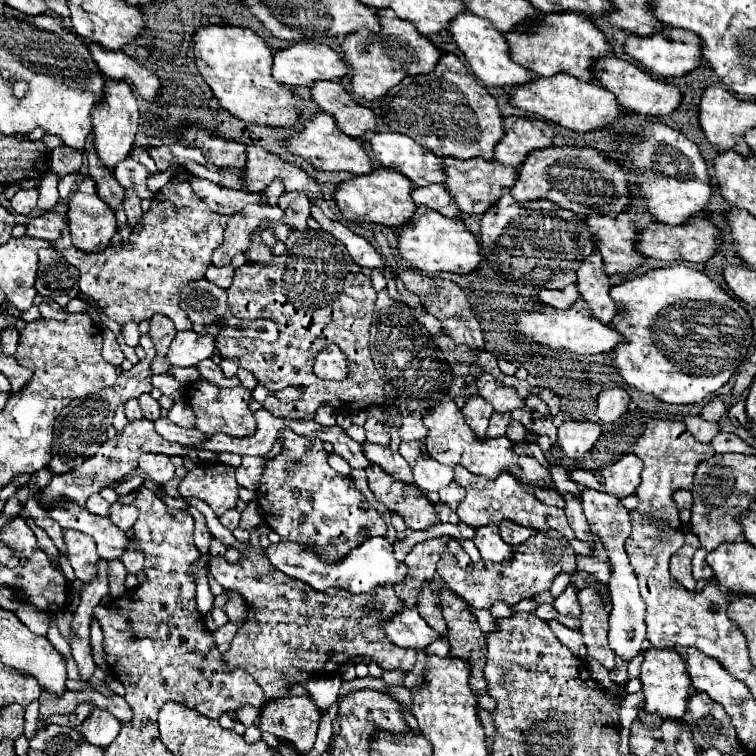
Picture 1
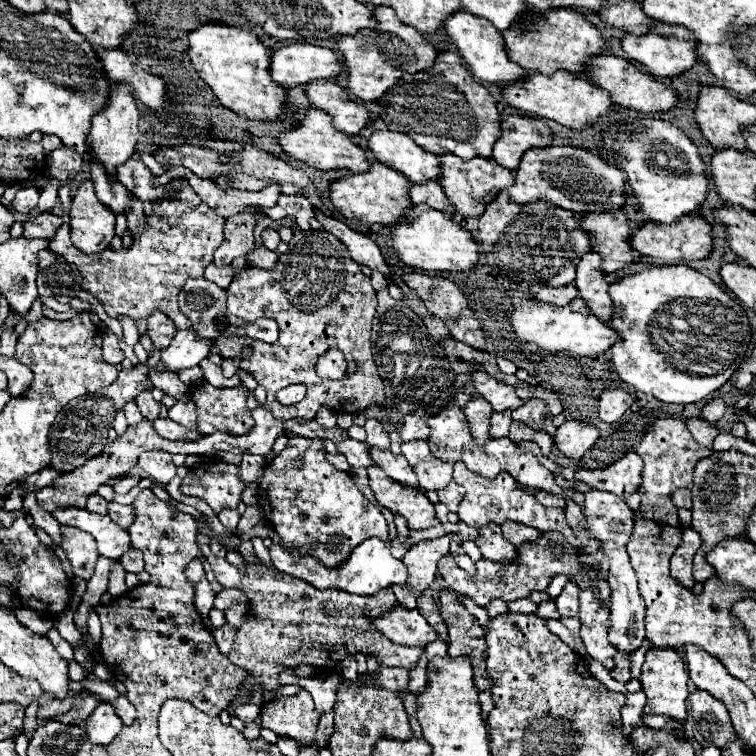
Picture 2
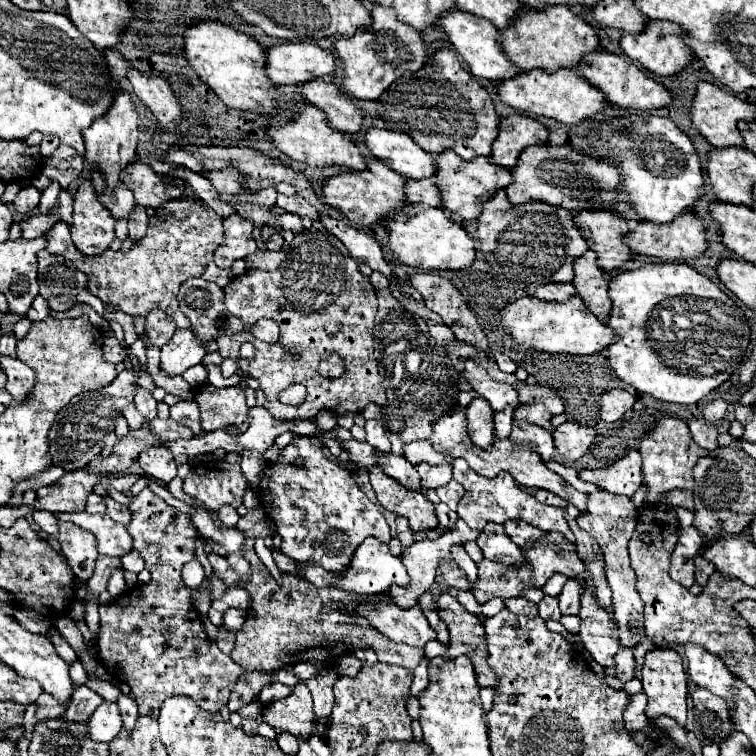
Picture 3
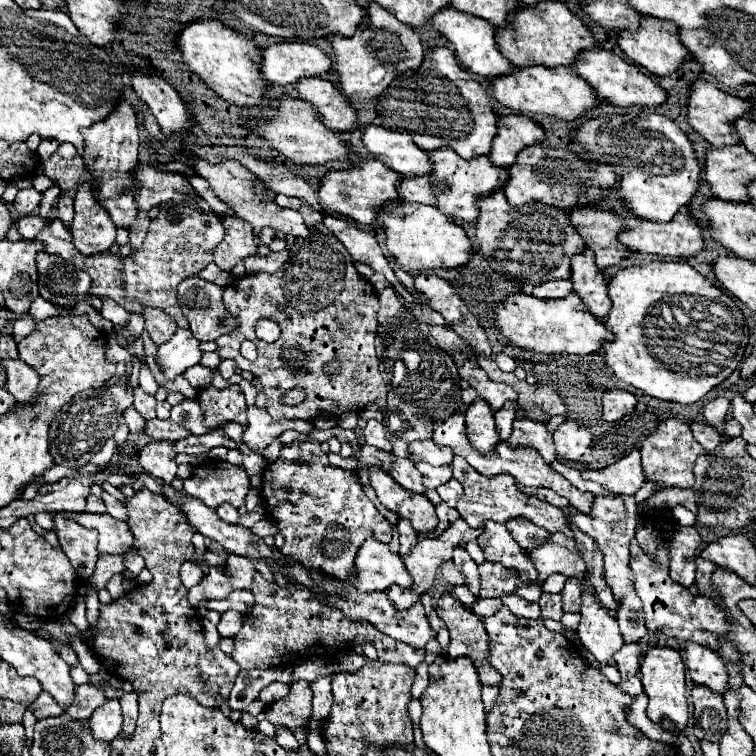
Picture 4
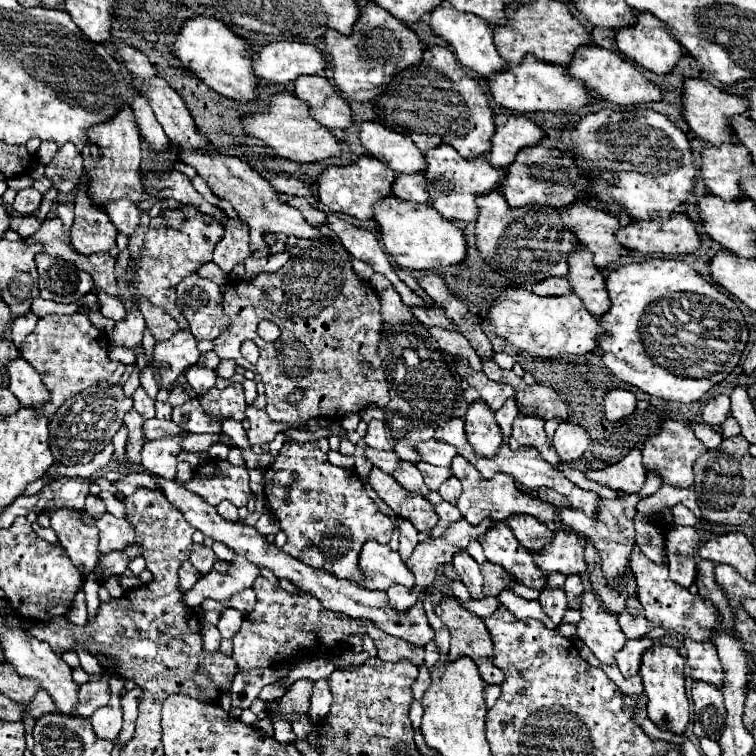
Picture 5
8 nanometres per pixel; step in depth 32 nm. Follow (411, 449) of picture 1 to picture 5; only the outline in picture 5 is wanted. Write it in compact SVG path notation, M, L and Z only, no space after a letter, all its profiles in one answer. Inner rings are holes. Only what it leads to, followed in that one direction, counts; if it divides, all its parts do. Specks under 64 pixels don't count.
M435 439L414 444L414 450L420 454L424 462L435 466L450 466L452 458L456 456L454 448L448 448L448 444L440 444Z

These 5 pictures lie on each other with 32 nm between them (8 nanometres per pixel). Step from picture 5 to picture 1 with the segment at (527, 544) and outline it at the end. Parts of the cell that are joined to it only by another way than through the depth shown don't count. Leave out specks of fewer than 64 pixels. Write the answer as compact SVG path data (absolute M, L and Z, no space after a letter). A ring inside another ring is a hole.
M502 520L502 522L498 524L498 528L500 528L500 536L502 536L510 546L522 544L522 542L526 542L530 536L536 534L536 530L530 530L530 528L512 524L510 520Z

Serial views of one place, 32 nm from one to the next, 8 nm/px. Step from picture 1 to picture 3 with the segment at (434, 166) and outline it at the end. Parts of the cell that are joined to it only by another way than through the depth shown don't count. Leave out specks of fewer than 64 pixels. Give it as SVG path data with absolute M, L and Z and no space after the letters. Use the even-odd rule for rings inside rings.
M370 128L366 132L366 146L376 160L406 176L408 180L422 180L436 174L436 160L422 150L408 134Z

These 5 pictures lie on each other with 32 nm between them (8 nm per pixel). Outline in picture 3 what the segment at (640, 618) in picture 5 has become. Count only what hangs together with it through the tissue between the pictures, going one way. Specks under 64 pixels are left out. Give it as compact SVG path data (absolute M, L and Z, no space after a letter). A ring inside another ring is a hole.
M592 492L588 494L587 510L578 518L578 526L597 540L604 554L606 580L612 588L612 622L618 628L616 638L622 648L634 648L644 638L644 602L640 600L640 594L636 590L636 576L634 576L634 570L630 568L630 558L628 558L628 540L637 524L636 513L637 509L626 496L616 496L608 492Z

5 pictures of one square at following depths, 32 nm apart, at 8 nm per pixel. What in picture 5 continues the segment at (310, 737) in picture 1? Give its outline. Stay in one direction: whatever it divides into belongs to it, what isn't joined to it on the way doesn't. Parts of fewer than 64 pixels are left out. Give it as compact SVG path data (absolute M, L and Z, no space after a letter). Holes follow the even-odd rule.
M298 680L294 682L288 692L280 698L276 712L282 714L286 718L286 722L294 724L296 714L298 716L306 716L308 708L310 708L310 696L312 696L312 680Z

